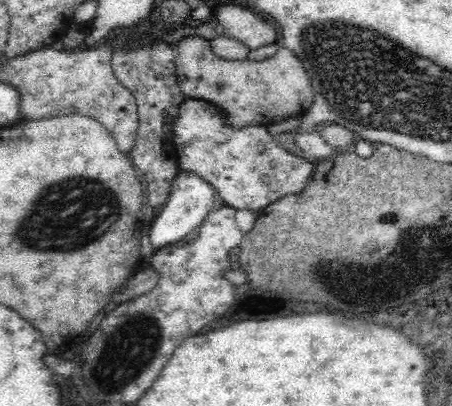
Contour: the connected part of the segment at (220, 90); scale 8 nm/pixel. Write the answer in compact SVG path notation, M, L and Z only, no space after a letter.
M185 36L177 43L173 64L181 92L216 106L233 129L252 125L268 129L277 118L303 116L312 106L314 90L310 77L302 61L288 48L281 48L273 57L259 61L250 58L227 61L217 57L211 40L202 36Z

